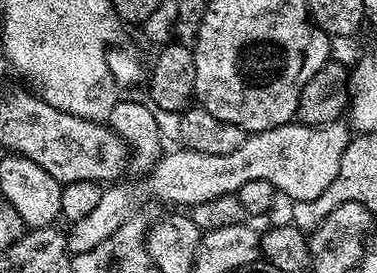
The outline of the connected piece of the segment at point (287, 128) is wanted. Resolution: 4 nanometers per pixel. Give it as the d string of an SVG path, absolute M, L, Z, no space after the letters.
M291 122L276 126L272 130L247 135L246 141L237 150L232 150L232 154L200 154L191 148L175 147L175 152L167 151L158 157L154 167L145 173L146 181L139 188L130 189L128 185L122 184L123 182L107 187L100 198L100 206L96 206L96 210L91 210L87 216L80 218L80 222L69 225L66 232L66 247L74 256L79 256L100 246L100 242L107 240L112 233L120 228L123 222L135 215L134 207L137 206L141 194L146 193L154 199L164 200L168 204L193 206L200 202L208 202L208 198L233 196L240 190L240 186L244 186L244 182L272 182L275 192L283 192L294 201L316 199L337 178L341 168L341 158L344 156L345 148L349 146L351 139L351 129L342 122L324 124L321 128Z

